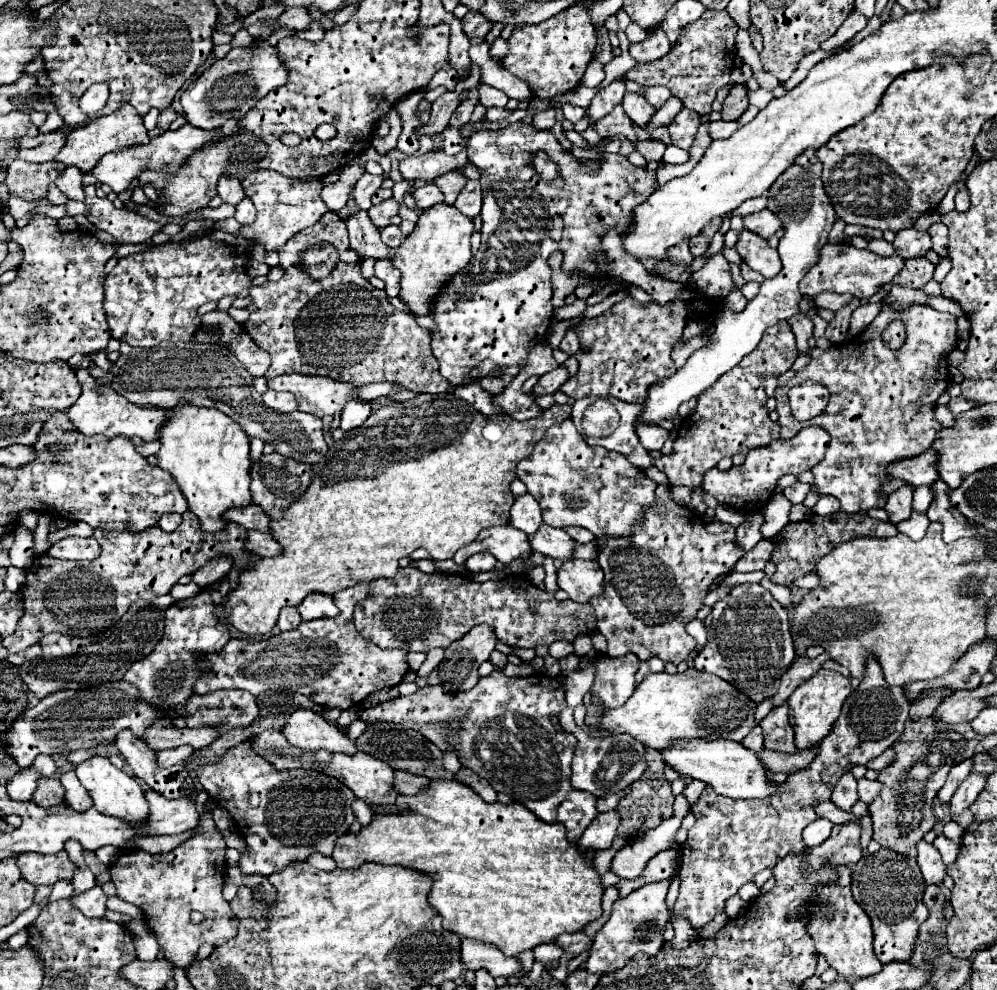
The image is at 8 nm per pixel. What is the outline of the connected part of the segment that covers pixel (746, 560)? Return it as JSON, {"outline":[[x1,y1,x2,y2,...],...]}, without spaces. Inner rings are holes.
{"outline":[[764,538,760,544,756,544,752,550,744,554,742,560,736,562,736,572,754,572,754,570,764,570,766,562,772,558,772,540]]}

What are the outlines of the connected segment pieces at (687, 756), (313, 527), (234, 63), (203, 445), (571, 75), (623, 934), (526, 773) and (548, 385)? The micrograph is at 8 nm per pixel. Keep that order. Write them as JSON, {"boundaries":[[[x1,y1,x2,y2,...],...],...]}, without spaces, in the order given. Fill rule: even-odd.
{"boundaries":[[[676,740,662,750,662,760,680,776,690,776,712,786,718,794,728,798,764,798,776,792,766,778,766,770,756,754,738,742,730,740]],[[444,392,444,396,420,394,420,396,416,396,412,400,406,400,406,402,398,402,398,404,390,404,390,406,378,406,360,428,354,428,352,432,344,432,344,436,328,448,326,458,320,464,312,466,314,478,312,478,312,484,308,486,308,490,304,492,304,496,300,496,300,500,292,502,286,508,284,516,280,520,272,520,270,522,272,538,282,546,282,554,278,558,258,558,256,562,252,562,248,568,244,568,240,572,238,588,230,590,230,594,224,600,224,618,226,618,226,622,232,624,242,634,264,636,276,626,278,614,280,614,282,608,298,606,312,592,322,592,322,594,330,594,332,596,338,590,356,586,360,582,372,582,372,580,378,580,378,578,392,578,398,572,398,560,404,558,404,556,410,556,418,548,426,548,432,560,448,560,448,558,452,558,456,554,458,548,470,544,480,534,480,530,496,526,496,524,508,524,510,522,510,518,508,518,510,516,510,508,514,504,514,496,510,492,510,482,516,478,516,464,522,458,528,458,528,454,534,450,536,442,544,436,544,432,552,424,560,424,562,420,568,420,570,418,570,410,572,408,568,404,564,404,564,406,556,404,550,410,544,410,540,418,534,418,534,420,528,420,528,422,519,422,510,416,503,415,502,421,504,424,502,424,502,430,504,430,504,436,498,442,488,442,482,433,484,426,486,426,485,422,488,421,487,418,474,410,468,402,464,402,462,398,452,396,452,392]],[[254,40,250,46,232,48,226,54,226,58,216,60,182,92,180,102,188,124,202,130,216,130,228,118,234,120,244,118,246,112,254,108,260,98,264,98,270,90,284,86,286,80,288,80,288,70,280,62,276,48,272,48,266,40]],[[180,404,174,406,168,412,168,420,164,422,164,428,160,428,160,444,162,448,158,450,158,466,166,472,172,474,172,478,178,482,182,488,190,512,194,512,202,524,204,532,218,532,224,528,224,510,228,508,242,508,250,504,250,444,246,432,224,412,218,408,198,408,192,404]],[[572,4,560,12,560,16,552,16,552,20,544,20,532,26,514,28,508,40,508,54,502,60,502,66,512,72,516,78,524,80,534,96,542,100,550,100,562,92,574,90,592,60,592,52,596,48,596,30,586,10,592,4]],[[666,879,660,882,649,883,626,898,620,898,612,906,610,920,598,930,594,936,594,944,590,948,590,958,586,962,586,970,608,974,616,972,626,966,626,962,636,956,638,952,656,956,664,944,664,926,668,924,668,910,666,910,666,894,671,880]],[[494,670,488,678,466,692,450,694,442,686,424,686,416,694,400,696,362,712,362,722,396,722,416,730,442,752,456,752,462,766,488,780,496,792,508,794,524,804,546,824,564,824,570,844,578,844,582,832,596,818,596,798,574,790,568,782,576,738,556,732,550,714,566,708,566,690,560,678,534,674,530,678,508,678]],[[558,366,556,370,550,370,544,376,540,376,536,386,532,388,532,396,540,398,540,396,546,396,546,394,554,394,556,390,560,390,560,386,566,380,568,380,568,372,562,366]]]}

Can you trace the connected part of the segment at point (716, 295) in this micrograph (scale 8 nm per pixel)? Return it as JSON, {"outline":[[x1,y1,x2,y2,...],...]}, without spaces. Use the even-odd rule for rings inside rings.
{"outline":[[722,254,712,256,700,272,692,274,692,284,710,300,724,300,734,290,728,260]]}

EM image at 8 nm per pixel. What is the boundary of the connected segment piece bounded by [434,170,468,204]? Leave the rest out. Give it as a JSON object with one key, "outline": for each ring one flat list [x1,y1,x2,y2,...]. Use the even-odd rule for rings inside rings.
{"outline":[[452,170,452,172,446,172,444,176,436,178,434,182,436,182,436,186,442,190,442,194,444,194,444,204,454,204,456,196,460,194,460,190,464,188,464,184,466,184,468,180,466,180,460,172]]}

